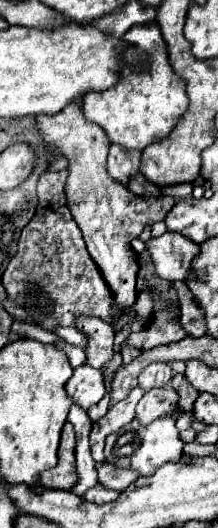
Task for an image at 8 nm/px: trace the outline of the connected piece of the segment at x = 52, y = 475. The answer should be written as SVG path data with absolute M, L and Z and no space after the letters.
M65 422L61 432L57 466L41 472L39 484L59 490L71 490L71 484L75 484L75 432L71 422Z

